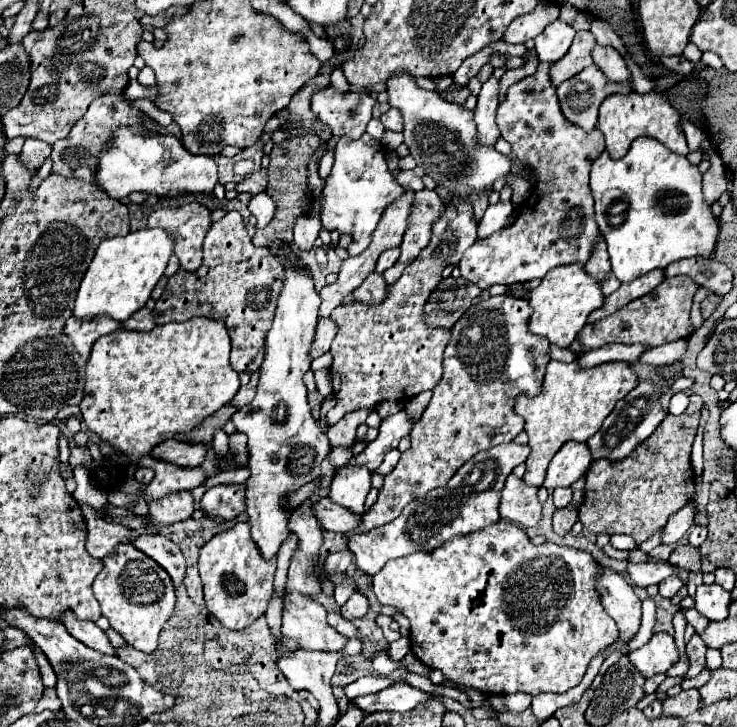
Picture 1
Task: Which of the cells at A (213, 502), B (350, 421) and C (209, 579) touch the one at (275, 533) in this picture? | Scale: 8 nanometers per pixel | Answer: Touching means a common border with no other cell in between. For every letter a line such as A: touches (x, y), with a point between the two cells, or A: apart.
A: touches (245, 497)
B: touches (329, 439)
C: touches (256, 543)

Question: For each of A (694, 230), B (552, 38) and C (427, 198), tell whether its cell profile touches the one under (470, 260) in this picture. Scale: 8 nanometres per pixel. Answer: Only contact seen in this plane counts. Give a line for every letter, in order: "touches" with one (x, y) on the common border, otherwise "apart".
A: touches (589, 185)
B: touches (546, 62)
C: apart

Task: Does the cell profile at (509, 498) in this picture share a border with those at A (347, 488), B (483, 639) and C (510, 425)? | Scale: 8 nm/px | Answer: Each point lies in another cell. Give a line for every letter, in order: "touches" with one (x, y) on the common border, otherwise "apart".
A: apart
B: touches (511, 522)
C: apart

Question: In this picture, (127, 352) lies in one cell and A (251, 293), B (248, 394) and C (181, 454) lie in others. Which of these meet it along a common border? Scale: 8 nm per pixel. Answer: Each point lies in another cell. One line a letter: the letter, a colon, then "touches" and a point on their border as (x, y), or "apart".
A: touches (214, 319)
B: touches (235, 393)
C: touches (161, 443)

